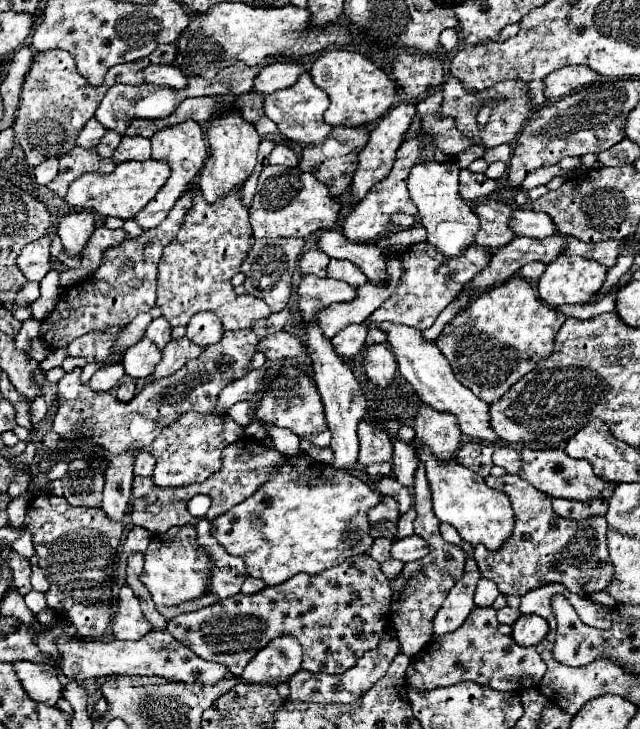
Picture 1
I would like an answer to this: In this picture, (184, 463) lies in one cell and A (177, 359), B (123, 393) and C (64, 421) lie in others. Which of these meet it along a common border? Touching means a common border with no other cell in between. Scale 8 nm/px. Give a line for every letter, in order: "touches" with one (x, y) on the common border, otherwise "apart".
A: apart
B: apart
C: touches (175, 420)

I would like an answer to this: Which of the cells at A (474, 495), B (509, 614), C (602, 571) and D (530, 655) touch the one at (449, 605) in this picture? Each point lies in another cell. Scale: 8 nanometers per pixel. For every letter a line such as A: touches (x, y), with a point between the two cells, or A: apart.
A: touches (458, 533)
B: apart
C: touches (476, 562)
D: touches (461, 624)

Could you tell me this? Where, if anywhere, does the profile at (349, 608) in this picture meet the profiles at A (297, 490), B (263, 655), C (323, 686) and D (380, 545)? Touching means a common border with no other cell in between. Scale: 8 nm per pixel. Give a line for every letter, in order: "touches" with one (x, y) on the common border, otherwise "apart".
A: touches (319, 572)
B: touches (268, 643)
C: touches (351, 666)
D: touches (373, 558)

